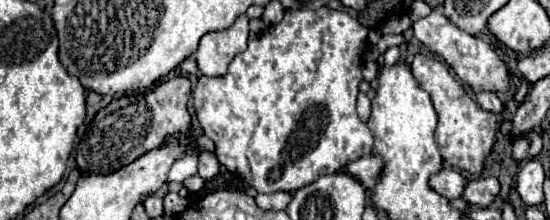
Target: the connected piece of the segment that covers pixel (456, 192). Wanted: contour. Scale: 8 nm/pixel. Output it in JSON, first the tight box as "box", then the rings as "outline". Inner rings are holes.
{"box":[431,166,465,198],"outline":[[[443,166],[437,174],[431,176],[431,188],[445,198],[459,198],[465,188],[465,178],[451,166]]]}

